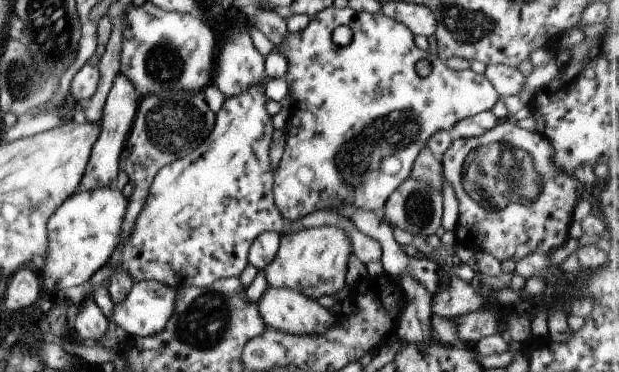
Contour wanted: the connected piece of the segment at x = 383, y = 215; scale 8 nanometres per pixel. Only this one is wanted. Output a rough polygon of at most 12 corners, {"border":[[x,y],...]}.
{"border":[[411,177],[379,211],[411,235],[441,227],[441,192]]}

